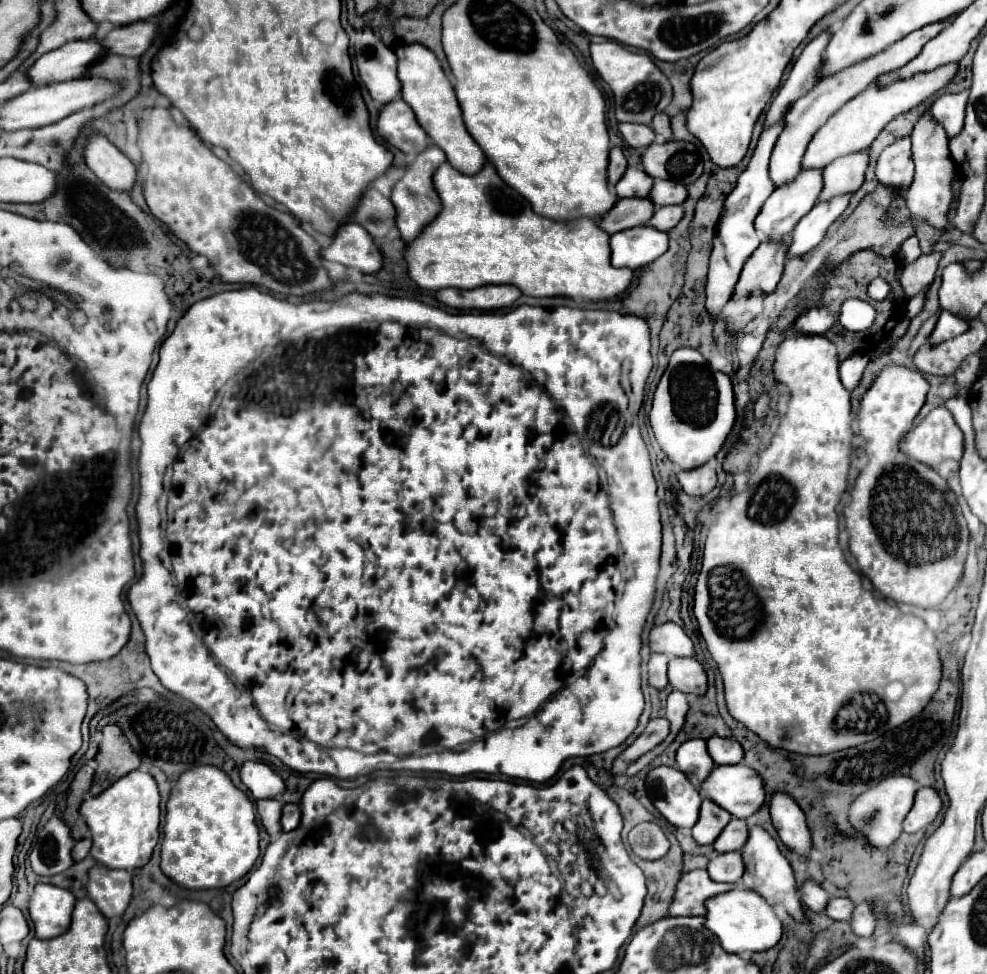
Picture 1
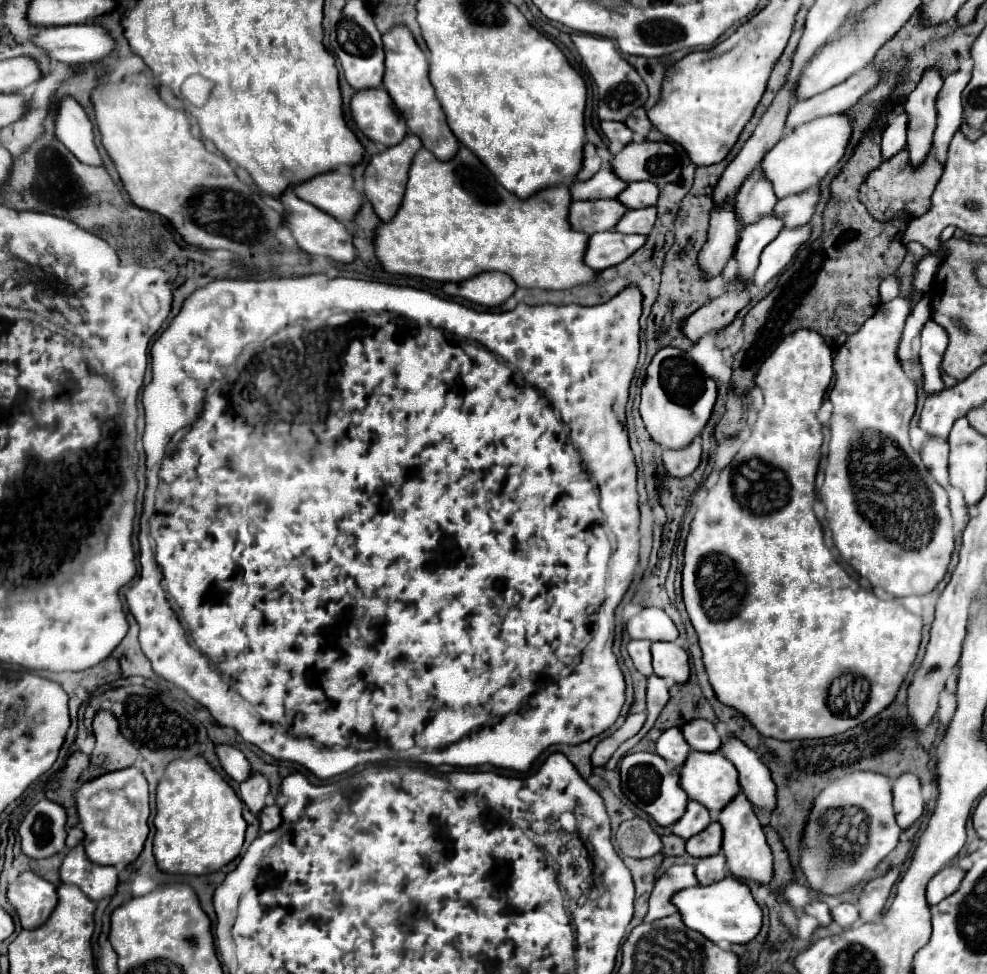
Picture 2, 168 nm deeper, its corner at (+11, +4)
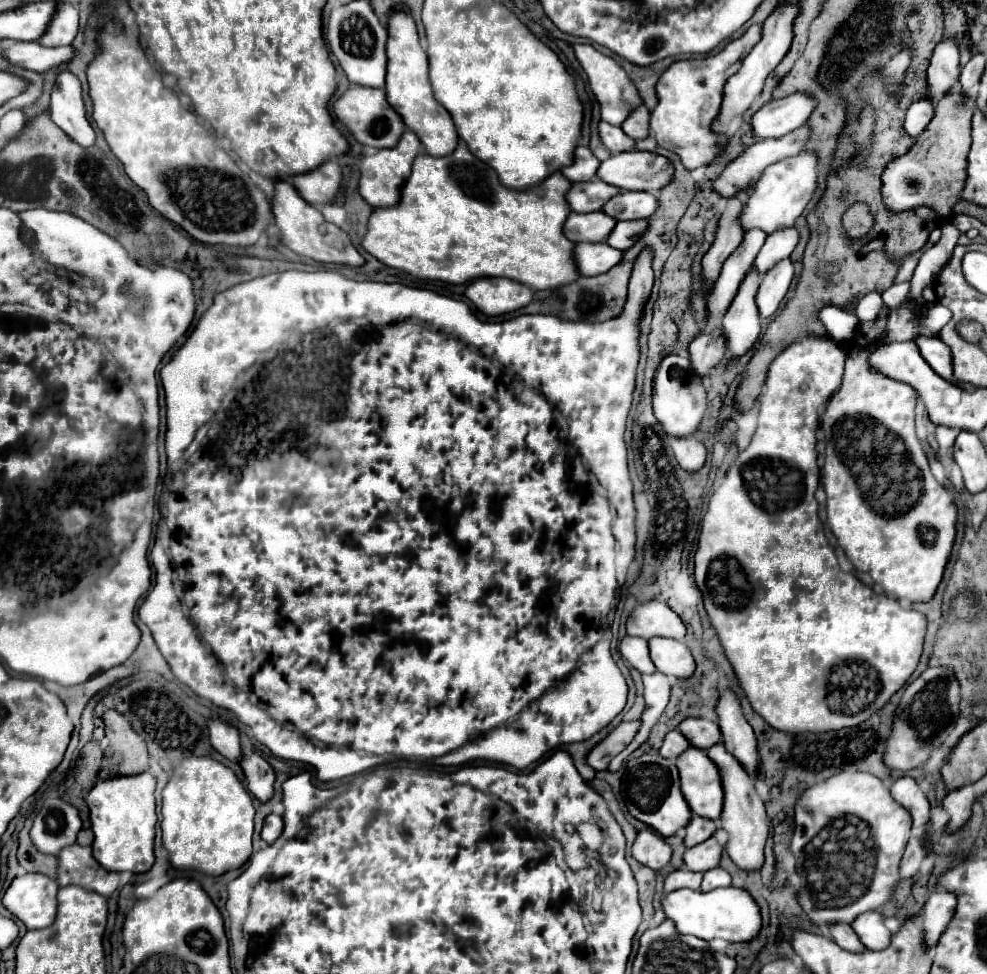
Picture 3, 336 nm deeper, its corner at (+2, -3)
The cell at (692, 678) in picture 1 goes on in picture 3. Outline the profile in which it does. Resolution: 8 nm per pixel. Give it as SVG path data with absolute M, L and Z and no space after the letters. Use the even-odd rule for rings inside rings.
M651 639L649 641L651 661L659 671L671 677L689 677L695 671L695 661L685 643L675 639Z

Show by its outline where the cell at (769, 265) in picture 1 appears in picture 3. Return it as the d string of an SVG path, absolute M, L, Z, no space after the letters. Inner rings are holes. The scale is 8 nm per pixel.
M721 329L703 331L689 345L691 369L699 377L707 377L713 367L717 367L725 357L725 339Z

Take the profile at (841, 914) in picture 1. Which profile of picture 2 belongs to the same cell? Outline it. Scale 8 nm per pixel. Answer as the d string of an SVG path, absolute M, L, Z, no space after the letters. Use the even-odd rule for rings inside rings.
M842 902L842 904L834 906L830 910L830 914L832 914L834 924L838 924L838 926L848 926L848 924L854 924L858 920L858 910L850 902Z

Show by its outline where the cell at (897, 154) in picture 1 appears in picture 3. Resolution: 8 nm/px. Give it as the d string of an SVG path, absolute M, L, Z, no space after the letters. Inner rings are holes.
M921 99L915 101L909 109L907 109L907 117L905 117L905 131L911 137L917 137L933 119L935 115L935 105L929 99Z

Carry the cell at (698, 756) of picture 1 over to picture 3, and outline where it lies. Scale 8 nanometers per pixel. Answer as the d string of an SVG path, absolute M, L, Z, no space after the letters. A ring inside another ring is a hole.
M675 729L675 731L669 731L669 733L663 737L663 745L661 745L659 753L661 753L665 759L677 759L687 747L689 747L689 741Z

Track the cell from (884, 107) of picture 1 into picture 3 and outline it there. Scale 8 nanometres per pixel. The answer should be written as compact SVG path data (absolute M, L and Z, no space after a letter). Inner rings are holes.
M801 151L795 157L781 159L767 167L763 177L757 181L755 189L743 203L743 211L739 213L739 225L743 231L761 229L765 235L771 235L779 229L793 227L795 219L807 207L813 191L817 187L817 155L809 151Z

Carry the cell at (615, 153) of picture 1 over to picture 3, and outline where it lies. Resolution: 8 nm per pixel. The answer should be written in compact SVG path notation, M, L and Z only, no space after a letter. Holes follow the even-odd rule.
M577 145L577 147L575 147L573 165L563 167L561 173L563 173L571 183L591 181L591 179L595 177L595 173L597 173L597 167L599 167L599 161L597 161L595 155L589 151L589 147Z

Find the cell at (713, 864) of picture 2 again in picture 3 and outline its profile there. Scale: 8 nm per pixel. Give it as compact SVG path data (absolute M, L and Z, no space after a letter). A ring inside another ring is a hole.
M715 867L715 869L707 871L707 873L703 873L701 887L707 887L707 891L719 889L719 887L729 887L729 885L731 885L731 875L721 867Z

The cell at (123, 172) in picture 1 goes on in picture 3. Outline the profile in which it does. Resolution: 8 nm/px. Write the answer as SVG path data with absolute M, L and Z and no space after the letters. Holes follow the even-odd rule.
M67 69L57 73L57 83L51 91L49 113L51 119L81 147L95 145L95 131L87 121L85 105L81 99L81 83Z

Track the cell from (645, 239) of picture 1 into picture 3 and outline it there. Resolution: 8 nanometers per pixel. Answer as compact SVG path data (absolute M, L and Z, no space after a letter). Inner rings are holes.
M577 243L573 249L573 257L579 275L591 277L615 267L621 261L623 251L617 251L607 243Z

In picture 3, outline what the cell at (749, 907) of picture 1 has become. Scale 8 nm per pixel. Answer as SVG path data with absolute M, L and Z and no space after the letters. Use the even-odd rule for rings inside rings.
M735 887L727 889L715 889L709 893L703 891L691 891L691 889L679 889L673 893L667 893L661 901L663 911L667 919L675 923L675 929L683 935L695 935L699 939L711 941L711 939L725 939L725 941L751 941L757 937L761 929L761 913L753 897Z

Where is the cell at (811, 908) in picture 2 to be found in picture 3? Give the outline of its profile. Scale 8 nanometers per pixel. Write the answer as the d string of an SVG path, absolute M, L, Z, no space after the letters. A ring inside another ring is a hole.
M833 923L829 927L829 933L833 937L833 941L841 947L841 949L847 949L851 953L859 953L859 951L865 951L863 943L859 941L859 937L855 935L855 931L851 929L851 925L843 925L843 923Z

